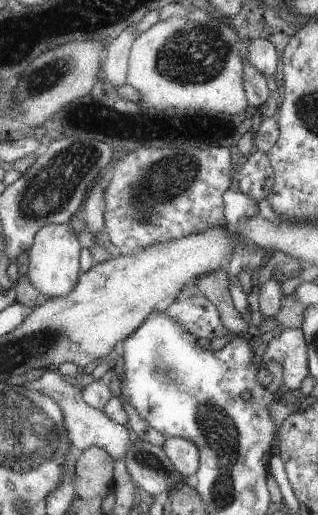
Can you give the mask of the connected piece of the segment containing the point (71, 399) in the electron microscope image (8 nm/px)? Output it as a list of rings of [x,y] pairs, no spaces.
[[[47,370],[43,376],[36,381],[27,381],[22,385],[24,389],[48,396],[57,402],[63,415],[63,426],[68,441],[76,453],[86,448],[96,446],[105,449],[112,459],[125,459],[129,450],[129,443],[135,438],[128,425],[120,425],[113,422],[103,411],[91,408],[84,402],[82,397],[82,386],[71,385],[60,378],[59,372]]]

